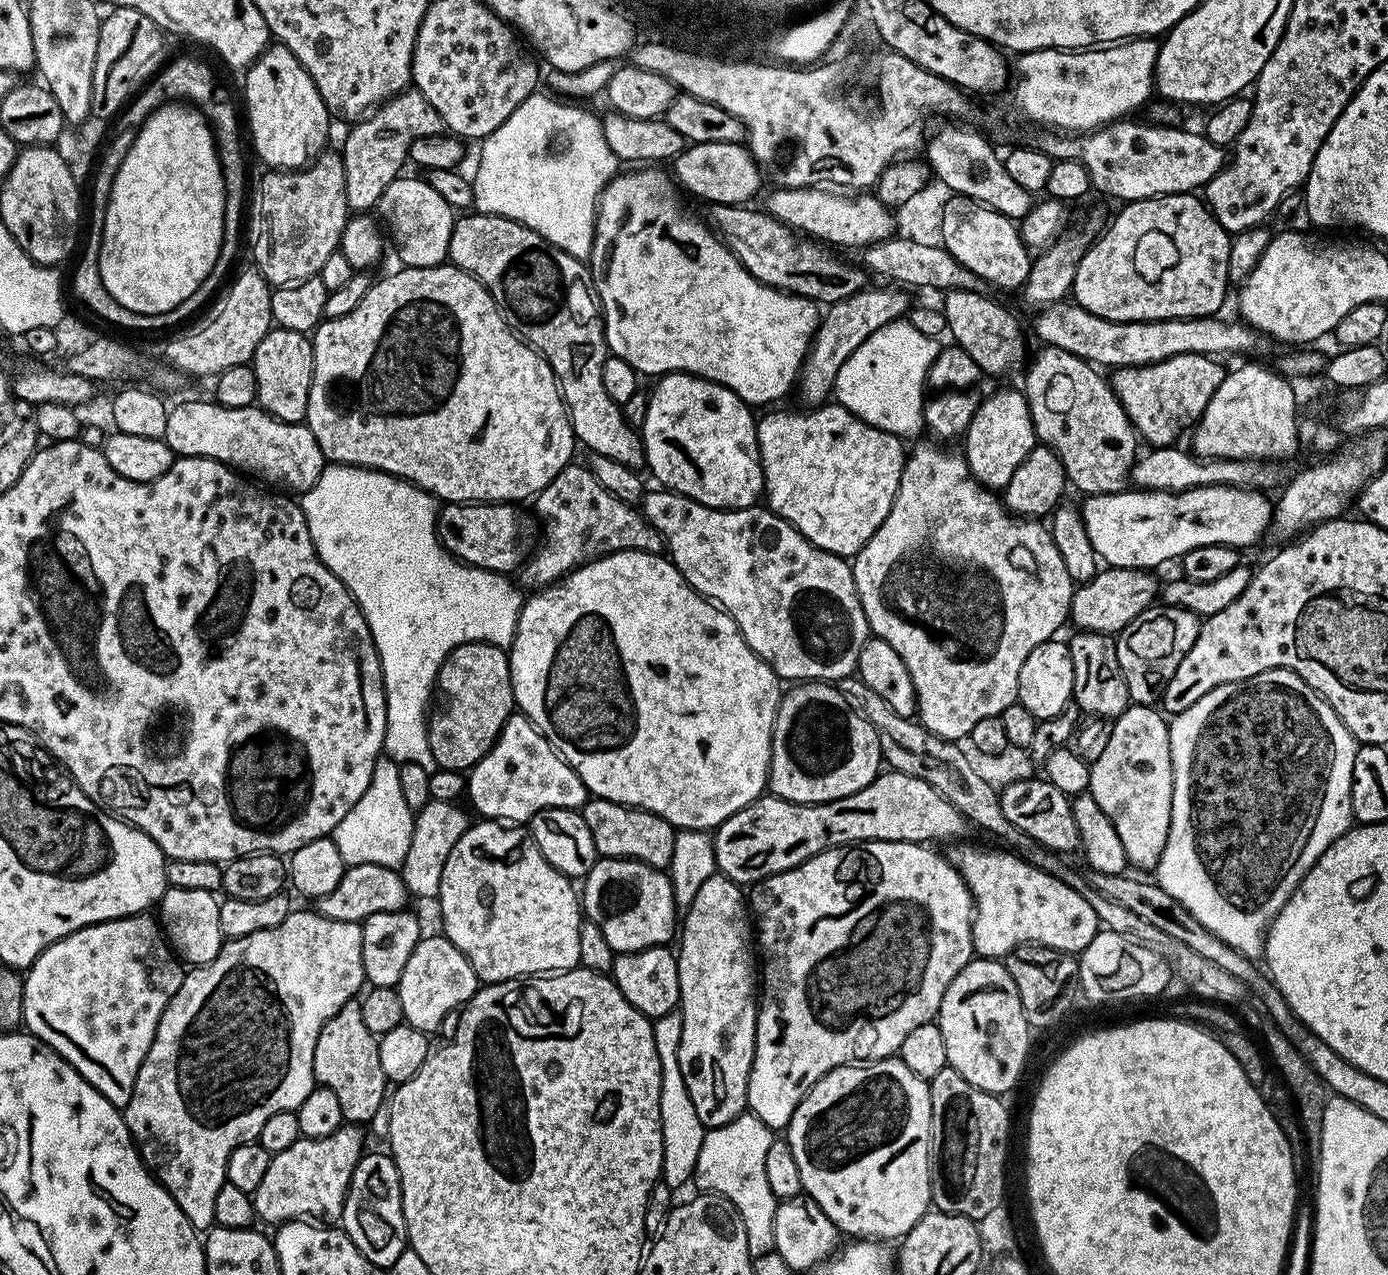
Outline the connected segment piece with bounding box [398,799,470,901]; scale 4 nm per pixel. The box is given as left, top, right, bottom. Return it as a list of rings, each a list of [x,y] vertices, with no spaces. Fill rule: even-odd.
[[[429,799],[428,803],[415,813],[410,850],[406,850],[406,858],[398,869],[409,897],[421,896],[424,900],[432,901],[439,897],[446,858],[450,858],[450,850],[454,850],[458,838],[462,838],[462,834],[466,834],[470,827],[470,819],[468,820],[467,814],[458,805],[459,803],[450,800]]]

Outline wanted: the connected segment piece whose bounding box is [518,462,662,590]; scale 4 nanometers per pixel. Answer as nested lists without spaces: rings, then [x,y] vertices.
[[[573,462],[567,468],[563,468],[552,481],[545,486],[534,497],[536,512],[540,515],[540,524],[544,527],[544,541],[540,544],[540,549],[527,557],[526,563],[519,569],[519,583],[528,590],[539,590],[546,588],[558,580],[564,579],[567,573],[587,564],[589,560],[607,556],[609,552],[654,552],[659,553],[662,548],[662,537],[649,520],[644,519],[643,515],[633,505],[622,502],[594,478],[592,469],[583,463]]]

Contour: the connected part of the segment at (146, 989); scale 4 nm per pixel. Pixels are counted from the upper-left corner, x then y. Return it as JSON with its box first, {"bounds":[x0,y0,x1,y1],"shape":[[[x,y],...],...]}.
{"bounds":[22,914,185,1106],"shape":[[[137,914],[124,916],[121,920],[107,920],[101,924],[91,924],[89,928],[80,928],[77,932],[71,932],[66,938],[54,942],[32,963],[32,967],[27,969],[24,976],[24,1015],[22,1024],[31,1035],[37,1036],[46,1046],[53,1048],[86,1083],[97,1088],[111,1104],[123,1106],[130,1102],[132,1091],[134,1090],[134,1082],[138,1078],[138,1070],[154,1042],[154,1034],[158,1030],[158,1022],[162,1018],[170,998],[174,998],[178,986],[182,986],[185,975],[185,969],[182,967],[176,953],[170,947],[155,915],[152,917],[152,914]]]}

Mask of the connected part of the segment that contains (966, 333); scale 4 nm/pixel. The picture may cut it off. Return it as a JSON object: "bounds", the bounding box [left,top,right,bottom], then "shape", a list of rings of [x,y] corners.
{"bounds":[942,290,1024,376],"shape":[[[958,290],[944,296],[942,311],[948,323],[948,332],[954,344],[970,354],[981,373],[1000,376],[1015,364],[1023,365],[1024,336],[1020,324],[1000,304],[995,304],[984,292]]]}

